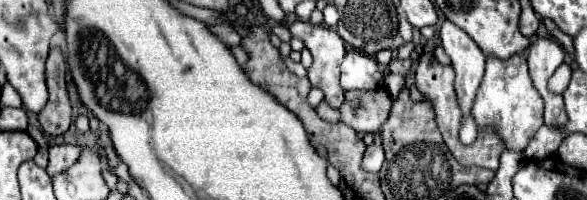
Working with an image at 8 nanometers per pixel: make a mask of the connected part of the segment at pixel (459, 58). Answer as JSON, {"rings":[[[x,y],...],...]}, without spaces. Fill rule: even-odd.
{"rings":[[[444,21],[442,27],[440,27],[440,41],[448,53],[448,57],[452,59],[452,67],[456,71],[456,95],[458,95],[458,103],[464,111],[464,121],[462,121],[462,131],[460,131],[460,139],[462,143],[472,143],[474,141],[474,135],[476,135],[476,123],[474,123],[474,117],[470,115],[470,107],[474,103],[474,95],[476,95],[476,89],[482,81],[482,75],[484,75],[484,65],[486,65],[486,55],[480,51],[480,47],[468,37],[466,31],[462,31],[460,27],[456,27],[452,21]]]}

